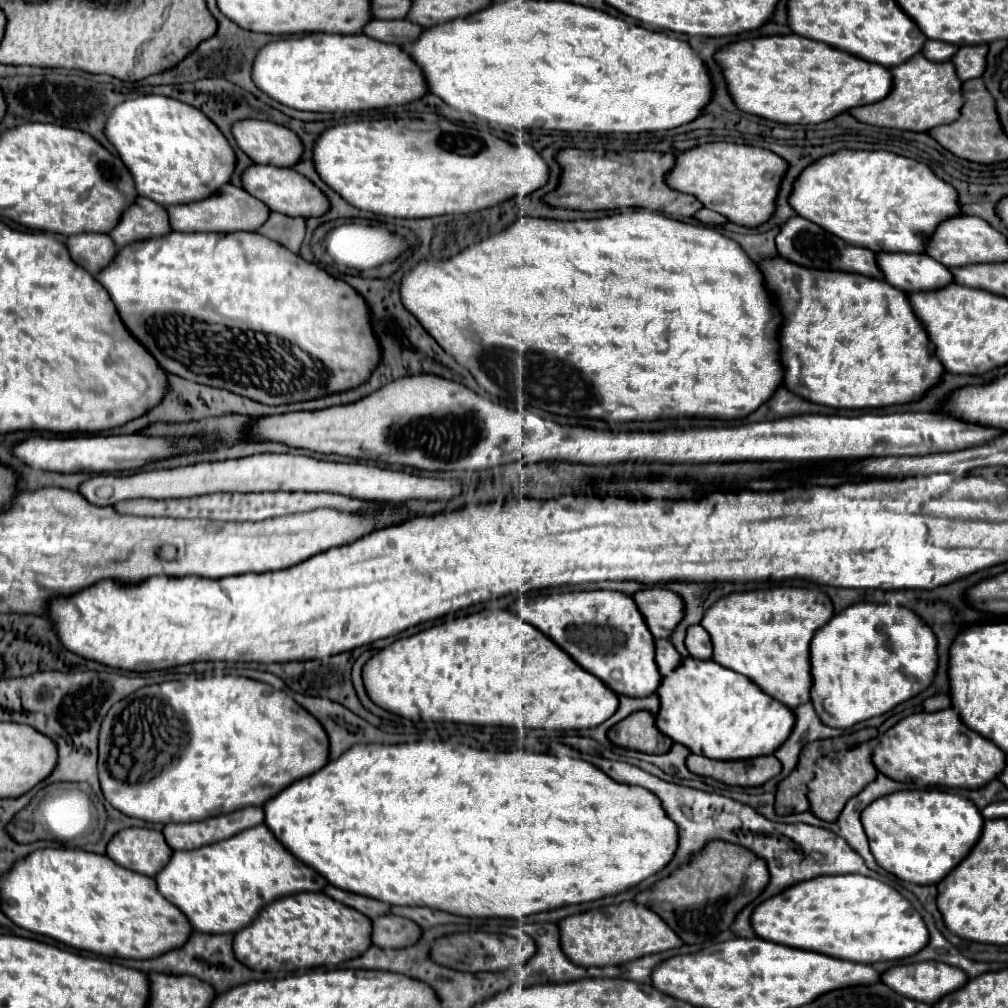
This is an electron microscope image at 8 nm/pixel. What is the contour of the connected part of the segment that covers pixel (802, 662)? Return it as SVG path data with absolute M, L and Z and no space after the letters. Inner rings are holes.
M773 586L749 592L733 592L729 596L719 598L713 606L709 606L701 618L701 626L709 632L713 644L713 662L747 676L753 684L757 684L765 694L779 700L789 708L797 708L799 704L809 702L811 692L811 664L809 664L809 644L821 626L829 622L833 616L833 604L829 596L817 588L803 586Z

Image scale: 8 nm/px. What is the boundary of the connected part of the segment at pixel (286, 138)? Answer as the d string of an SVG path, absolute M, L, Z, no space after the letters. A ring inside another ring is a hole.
M243 120L233 124L233 136L239 148L255 164L271 164L281 168L293 168L301 154L301 138L285 126L261 120Z

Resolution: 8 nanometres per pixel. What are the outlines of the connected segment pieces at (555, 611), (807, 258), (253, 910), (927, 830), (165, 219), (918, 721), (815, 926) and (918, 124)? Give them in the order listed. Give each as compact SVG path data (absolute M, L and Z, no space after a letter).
M613 590L521 596L511 610L557 642L581 668L601 678L615 694L641 698L659 688L661 676L655 664L653 636L631 596Z
M801 216L789 218L785 222L785 226L781 228L781 232L777 236L777 250L785 260L797 262L799 266L809 266L809 268L817 268L817 270L855 272L855 274L863 274L863 276L869 276L869 278L883 280L883 272L877 266L877 254L873 250L851 246L845 240L841 240L839 236L823 230L821 226L809 222Z
M265 824L209 846L175 852L155 882L159 892L189 918L193 930L207 934L235 934L249 926L265 904L287 894L321 892L329 884L319 872L299 862Z
M903 790L873 800L863 810L861 822L869 838L871 852L881 868L913 884L937 884L971 852L971 848L981 836L981 828L985 820L981 818L979 808L963 796L943 790Z
M137 198L135 204L125 210L121 222L115 230L111 230L109 236L121 250L131 242L159 238L169 232L173 232L173 228L169 226L169 214L165 214L165 206L149 198Z
M953 708L939 712L919 712L891 726L873 750L873 766L893 778L911 780L919 786L981 788L1005 768L1005 752L993 742L969 730Z
M819 876L769 898L753 912L751 924L763 940L827 954L851 962L901 960L921 952L929 944L923 916L895 888L861 876Z
M923 54L913 56L909 62L891 68L895 76L895 86L891 94L875 104L857 106L849 110L859 122L881 126L881 128L899 128L911 132L929 132L935 126L951 124L961 116L963 94L961 80L955 74L953 62L931 62L925 60Z

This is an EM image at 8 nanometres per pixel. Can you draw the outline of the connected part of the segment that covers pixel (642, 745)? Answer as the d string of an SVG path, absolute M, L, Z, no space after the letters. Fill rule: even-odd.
M639 710L623 718L607 732L615 746L645 752L645 754L665 754L671 748L671 740L661 734L655 726L655 718L647 710Z

